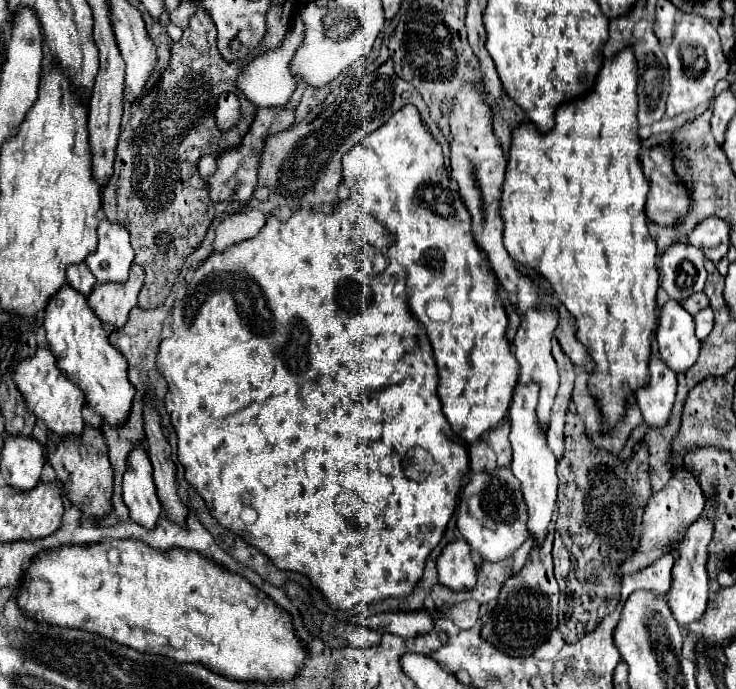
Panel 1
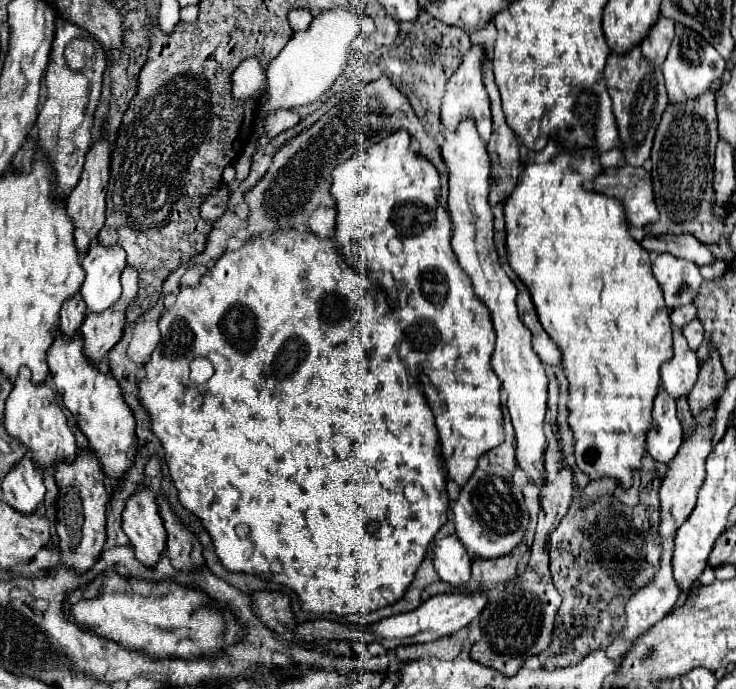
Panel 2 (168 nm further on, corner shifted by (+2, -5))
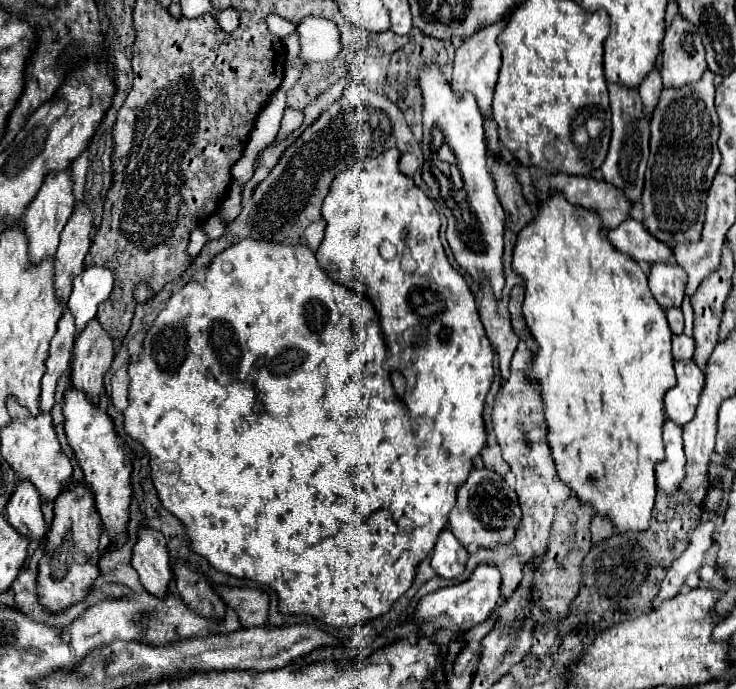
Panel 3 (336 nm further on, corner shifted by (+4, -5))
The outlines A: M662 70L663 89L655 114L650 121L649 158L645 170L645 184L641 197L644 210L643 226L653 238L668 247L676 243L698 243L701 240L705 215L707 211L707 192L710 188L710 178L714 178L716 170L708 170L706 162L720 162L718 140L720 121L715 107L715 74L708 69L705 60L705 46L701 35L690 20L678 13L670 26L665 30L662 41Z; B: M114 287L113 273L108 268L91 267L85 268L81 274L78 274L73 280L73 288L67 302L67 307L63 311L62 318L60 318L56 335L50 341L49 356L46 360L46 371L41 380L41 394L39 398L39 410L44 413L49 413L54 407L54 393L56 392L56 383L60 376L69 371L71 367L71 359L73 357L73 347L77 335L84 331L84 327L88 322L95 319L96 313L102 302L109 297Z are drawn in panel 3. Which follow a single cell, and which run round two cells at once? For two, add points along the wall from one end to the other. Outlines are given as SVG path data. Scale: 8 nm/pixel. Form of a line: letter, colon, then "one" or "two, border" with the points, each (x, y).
A: two, border (707, 68), (692, 83), (663, 87)
B: two, border (66, 307), (72, 316), (72, 322), (77, 334)

